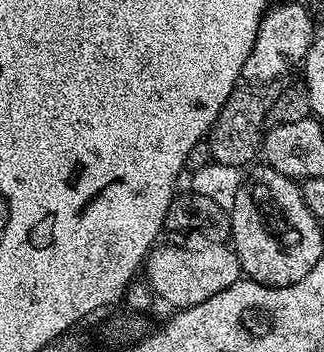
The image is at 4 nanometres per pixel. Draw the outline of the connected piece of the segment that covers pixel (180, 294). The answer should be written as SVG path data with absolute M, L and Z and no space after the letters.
M228 243L212 244L210 248L200 250L173 246L170 252L161 247L154 247L145 257L143 280L156 299L158 296L169 304L177 304L173 306L178 309L184 310L193 304L207 302L207 298L227 290L236 280L242 279L241 263Z

